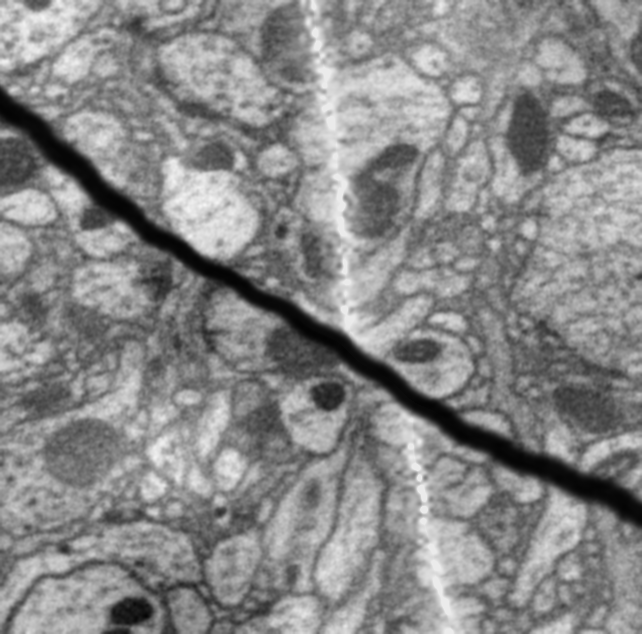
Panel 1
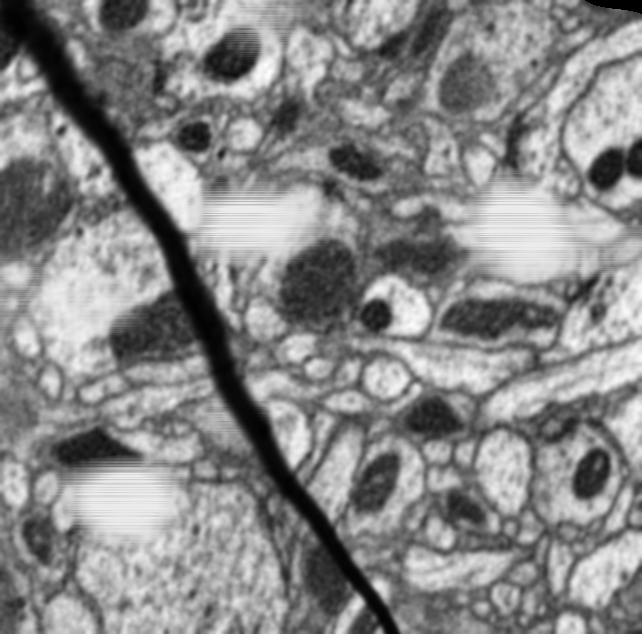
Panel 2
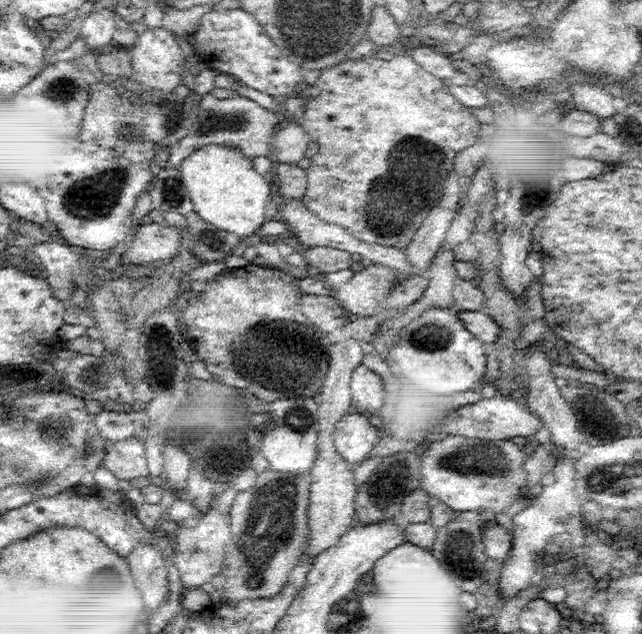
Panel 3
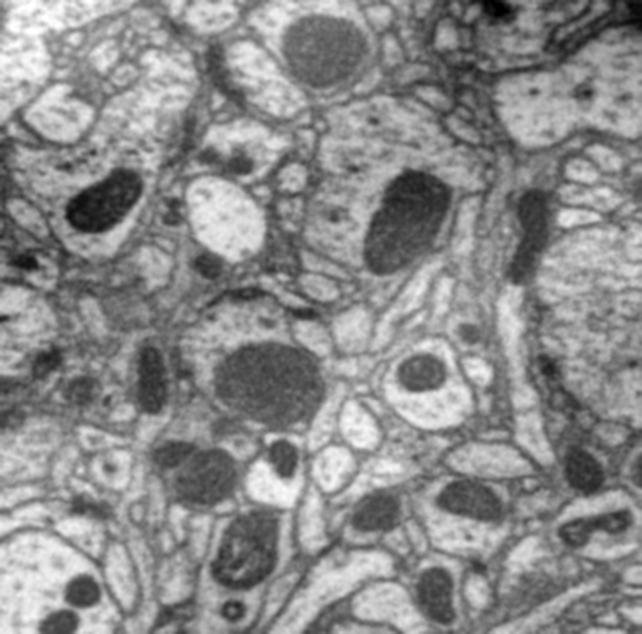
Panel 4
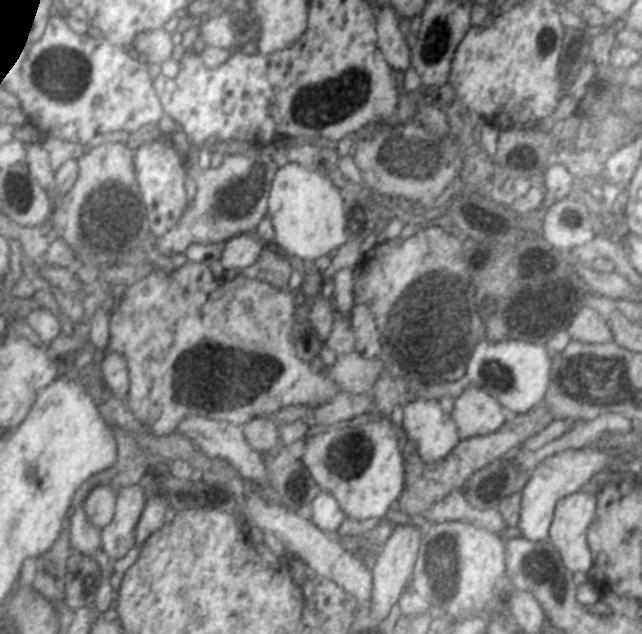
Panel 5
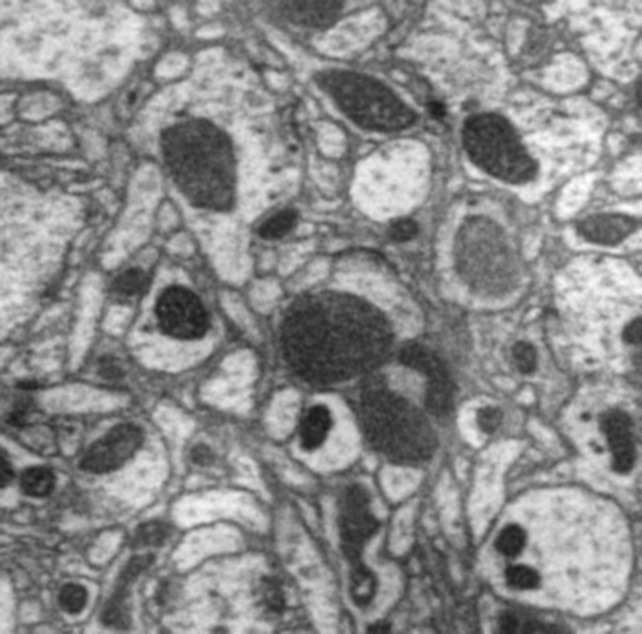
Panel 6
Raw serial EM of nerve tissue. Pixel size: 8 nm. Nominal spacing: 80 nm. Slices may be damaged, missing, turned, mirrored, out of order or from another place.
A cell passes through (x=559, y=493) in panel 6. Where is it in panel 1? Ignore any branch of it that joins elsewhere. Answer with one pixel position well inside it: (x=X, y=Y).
(x=67, y=633)

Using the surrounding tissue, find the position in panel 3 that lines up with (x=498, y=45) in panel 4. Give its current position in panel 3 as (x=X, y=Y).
(x=488, y=4)

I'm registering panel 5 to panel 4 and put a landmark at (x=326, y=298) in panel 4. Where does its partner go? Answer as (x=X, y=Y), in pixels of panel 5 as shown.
(x=328, y=336)

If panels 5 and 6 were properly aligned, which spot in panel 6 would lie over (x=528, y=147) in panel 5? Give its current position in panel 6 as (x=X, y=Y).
(x=539, y=354)

